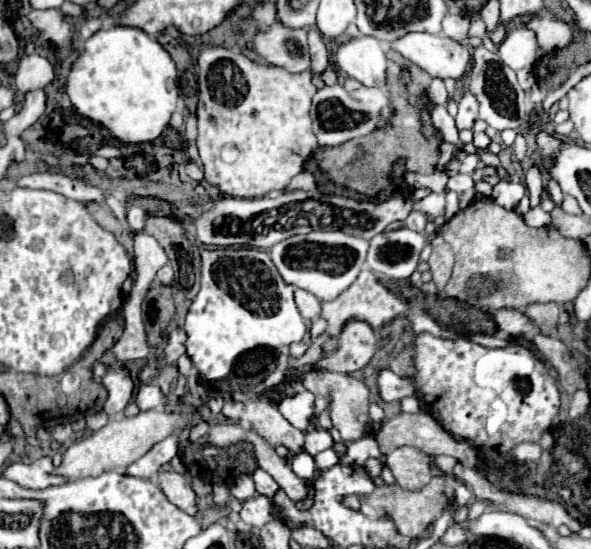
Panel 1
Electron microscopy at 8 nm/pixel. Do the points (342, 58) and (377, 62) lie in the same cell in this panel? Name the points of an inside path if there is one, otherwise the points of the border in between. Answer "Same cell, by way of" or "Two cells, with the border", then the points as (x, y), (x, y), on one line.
Same cell, by way of (360, 60)

